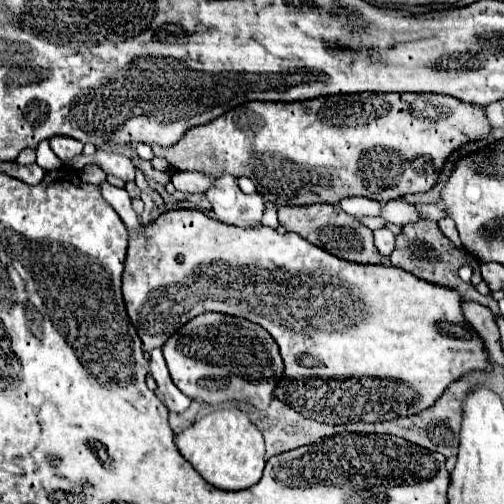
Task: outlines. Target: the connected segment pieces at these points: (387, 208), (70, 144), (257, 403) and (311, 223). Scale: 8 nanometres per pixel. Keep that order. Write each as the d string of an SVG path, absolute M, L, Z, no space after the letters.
M391 200L391 202L385 202L381 206L381 218L385 222L393 222L393 224L403 226L407 222L419 220L419 214L409 202L405 202L405 200Z
M55 136L49 140L51 150L63 160L69 162L73 160L77 154L83 152L83 142L75 142L75 138L63 138L63 136Z
M207 312L195 316L163 344L163 356L173 384L191 400L205 404L237 400L265 410L277 380L283 376L283 360L269 332L229 314Z
M305 204L305 206L281 206L279 208L279 222L289 230L295 232L299 236L303 236L305 240L309 240L311 244L323 248L325 252L343 258L347 262L371 262L371 264L385 264L387 258L383 258L373 244L373 232L365 226L359 224L357 218L345 214L339 206L333 204Z

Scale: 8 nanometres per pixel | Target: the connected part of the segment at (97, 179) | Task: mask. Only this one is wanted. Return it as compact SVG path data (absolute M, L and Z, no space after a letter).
M87 164L81 170L81 180L89 182L89 184L101 184L105 180L105 172L99 170L99 166L95 166L95 164Z

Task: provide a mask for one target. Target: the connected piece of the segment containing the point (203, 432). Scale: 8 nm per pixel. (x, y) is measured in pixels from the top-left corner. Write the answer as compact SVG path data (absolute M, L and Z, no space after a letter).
M223 408L197 420L193 426L175 436L181 456L215 488L243 490L261 480L265 468L265 442L259 428L239 408Z

